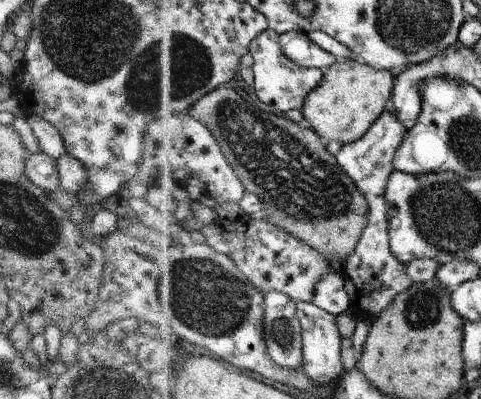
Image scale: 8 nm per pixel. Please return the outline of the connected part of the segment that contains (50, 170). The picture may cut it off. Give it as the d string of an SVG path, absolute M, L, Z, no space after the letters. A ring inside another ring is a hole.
M45 152L30 154L25 161L25 173L29 179L48 194L59 189L56 160Z

